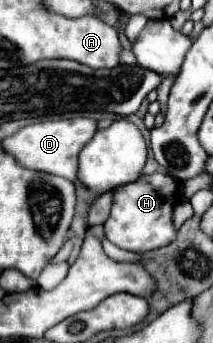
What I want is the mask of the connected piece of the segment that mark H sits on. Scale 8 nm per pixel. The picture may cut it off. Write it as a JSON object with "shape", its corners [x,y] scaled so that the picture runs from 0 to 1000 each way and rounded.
{"shape":[[[751,504],[671,510],[638,531],[545,548],[526,618],[488,647],[488,682],[554,723],[620,735],[695,735],[723,723],[761,723],[761,711],[798,711],[798,700],[817,700],[826,688],[826,671],[808,659],[817,595],[826,536],[808,531],[798,510]]]}

